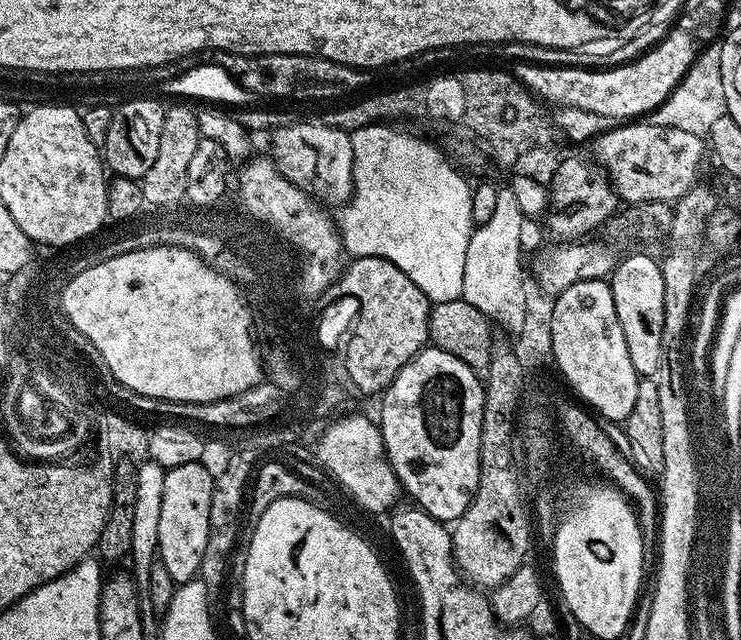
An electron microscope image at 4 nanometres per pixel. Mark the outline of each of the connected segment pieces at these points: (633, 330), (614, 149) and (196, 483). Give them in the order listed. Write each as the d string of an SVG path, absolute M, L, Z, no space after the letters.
M628 256L619 261L616 271L610 277L614 294L614 310L618 310L618 322L622 326L622 335L626 337L626 350L634 370L641 378L652 378L659 373L662 362L662 346L666 342L662 320L662 270L657 261L648 256Z
M647 122L621 123L593 139L590 147L595 163L607 172L612 189L625 205L655 200L675 202L701 179L704 148L706 152L705 141L699 135Z
M186 462L186 466L174 466L165 474L162 491L161 517L158 525L158 560L166 566L170 578L176 585L182 585L200 576L202 558L206 554L206 546L214 529L210 520L212 485L214 472L204 465L204 462Z

